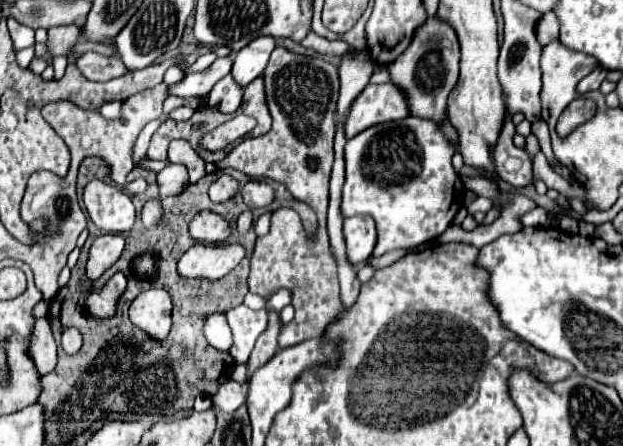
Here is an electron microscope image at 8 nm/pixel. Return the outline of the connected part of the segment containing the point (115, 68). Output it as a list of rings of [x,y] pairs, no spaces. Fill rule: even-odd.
[[[85,52],[79,58],[75,58],[75,66],[81,70],[81,74],[89,80],[95,82],[105,82],[105,80],[113,80],[117,76],[123,76],[127,72],[125,64],[121,62],[121,58],[107,58],[95,52]]]

